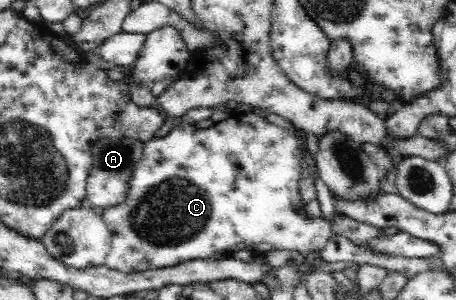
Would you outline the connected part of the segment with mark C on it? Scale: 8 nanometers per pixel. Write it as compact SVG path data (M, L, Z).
M252 112L234 113L229 118L214 122L208 128L198 128L196 125L176 123L166 136L149 139L144 145L142 161L134 167L132 180L130 181L130 192L126 201L114 207L107 207L101 218L110 232L110 249L104 258L103 264L112 271L118 273L144 273L145 271L156 271L176 267L181 263L194 260L212 259L216 253L226 253L226 257L231 257L237 251L249 251L252 255L264 255L267 252L294 251L300 255L317 253L321 255L322 249L328 245L332 237L330 225L324 217L316 220L308 220L304 211L306 203L300 200L298 194L298 183L302 177L302 149L301 144L294 133L286 128L273 124L266 118Z

